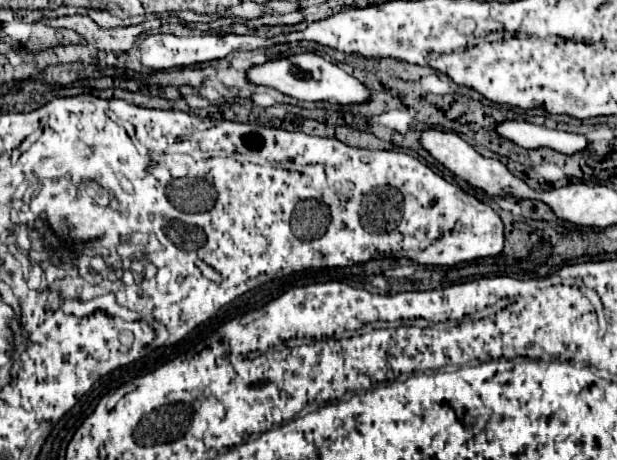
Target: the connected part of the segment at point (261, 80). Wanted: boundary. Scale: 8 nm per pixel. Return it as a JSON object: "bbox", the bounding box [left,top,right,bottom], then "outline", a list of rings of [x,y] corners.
{"bbox":[247,51,369,105],"outline":[[[313,51],[295,53],[295,55],[279,57],[279,59],[269,59],[261,65],[249,67],[247,79],[253,85],[267,85],[267,87],[279,89],[281,93],[301,99],[301,101],[329,101],[329,103],[339,103],[339,105],[369,101],[369,89],[363,83],[359,83],[355,77],[347,75],[335,63],[323,59],[321,55],[317,55]]]}

